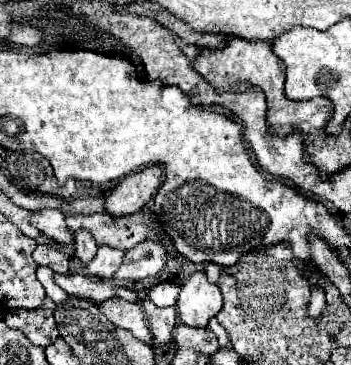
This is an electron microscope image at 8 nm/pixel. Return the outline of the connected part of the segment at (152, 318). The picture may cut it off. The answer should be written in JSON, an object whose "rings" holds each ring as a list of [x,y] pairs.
{"rings":[[[144,300],[142,306],[144,306],[146,320],[148,320],[154,340],[158,340],[160,344],[172,342],[172,338],[174,338],[172,334],[174,334],[174,326],[176,326],[176,310],[172,306],[158,310],[150,300]]]}

